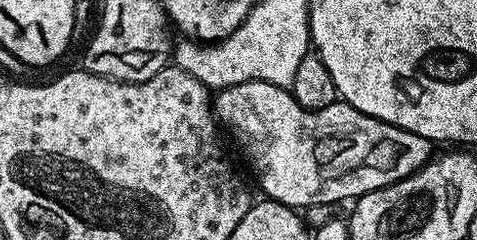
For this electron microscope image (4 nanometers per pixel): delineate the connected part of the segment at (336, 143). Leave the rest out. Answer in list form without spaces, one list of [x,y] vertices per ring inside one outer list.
[[[248,81],[240,85],[221,88],[221,90],[213,96],[212,110],[217,122],[221,124],[223,128],[230,127],[231,133],[238,138],[239,145],[246,150],[247,157],[254,159],[254,171],[258,174],[259,185],[262,186],[263,192],[261,194],[267,199],[275,199],[295,209],[307,209],[314,206],[324,206],[326,204],[339,205],[338,203],[344,202],[345,199],[347,199],[347,201],[353,201],[364,193],[375,191],[381,187],[387,187],[396,181],[400,181],[404,177],[408,177],[412,173],[416,173],[422,166],[429,163],[432,158],[432,152],[430,152],[430,147],[432,148],[431,140],[420,137],[408,129],[400,129],[396,125],[388,125],[368,113],[360,113],[360,109],[356,109],[352,105],[341,101],[328,105],[319,111],[309,111],[294,100],[293,94],[291,94],[287,88],[268,85],[268,81]]]

